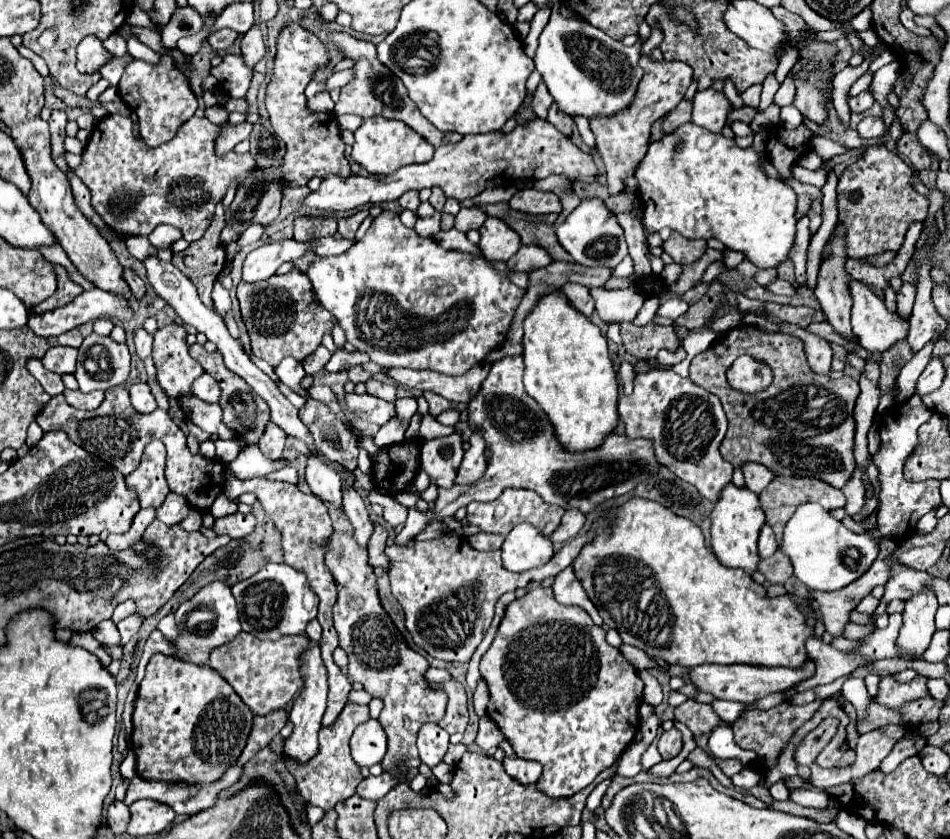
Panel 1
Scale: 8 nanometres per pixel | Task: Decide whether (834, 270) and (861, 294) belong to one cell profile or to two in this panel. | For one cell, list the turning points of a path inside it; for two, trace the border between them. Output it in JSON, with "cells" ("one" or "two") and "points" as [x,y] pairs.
{"cells":"two","points":[[850,278],[846,282],[846,292],[849,293],[849,297],[852,297],[853,300],[851,327],[852,332],[858,336],[859,345]]}

